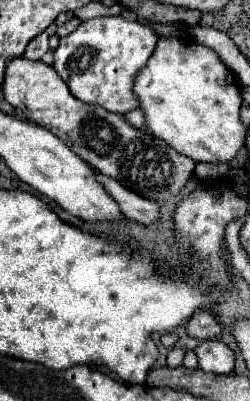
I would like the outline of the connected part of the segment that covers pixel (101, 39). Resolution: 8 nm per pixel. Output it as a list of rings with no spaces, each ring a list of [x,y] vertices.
[[[120,16],[92,18],[82,22],[72,34],[60,38],[54,50],[54,70],[64,78],[74,98],[84,104],[102,106],[114,114],[126,114],[136,108],[132,96],[132,80],[148,62],[158,36],[140,22],[128,22]]]

